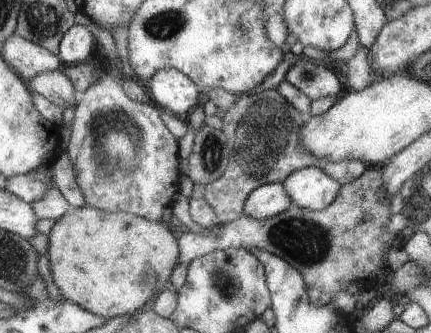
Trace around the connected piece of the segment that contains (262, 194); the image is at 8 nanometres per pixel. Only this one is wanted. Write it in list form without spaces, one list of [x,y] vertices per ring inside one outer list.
[[[262,184],[253,189],[243,203],[244,216],[255,220],[267,220],[282,214],[292,205],[291,196],[283,184]]]

